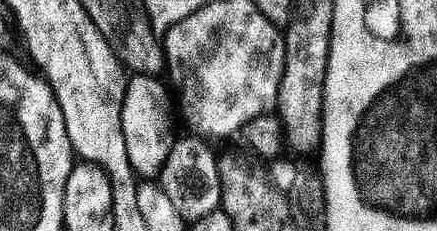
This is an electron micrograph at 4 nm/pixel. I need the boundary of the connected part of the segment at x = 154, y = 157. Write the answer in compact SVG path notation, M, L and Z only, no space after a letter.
M133 74L127 80L124 88L124 100L122 101L122 137L126 141L126 157L130 161L133 172L140 177L159 176L162 165L170 153L174 142L172 135L172 111L174 115L174 103L168 100L168 91L160 84L161 80L154 75Z

